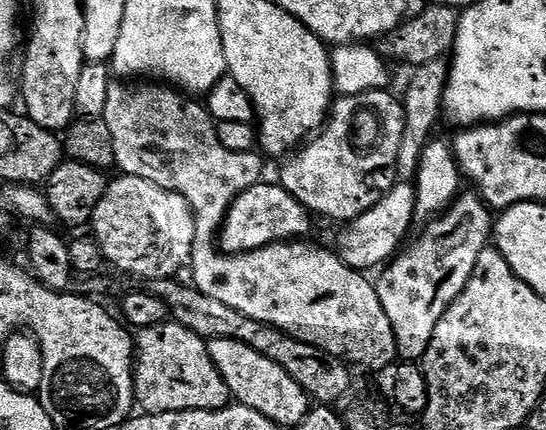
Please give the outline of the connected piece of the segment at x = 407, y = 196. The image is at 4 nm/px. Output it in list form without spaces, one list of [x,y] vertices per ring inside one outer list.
[[[396,182],[395,186],[383,197],[377,204],[371,205],[370,208],[364,210],[363,214],[359,217],[354,217],[344,227],[343,231],[337,237],[337,246],[335,252],[341,258],[346,266],[353,267],[359,272],[372,271],[377,265],[382,266],[386,264],[404,244],[404,237],[408,233],[413,219],[416,220],[416,193],[415,187],[412,182]]]

